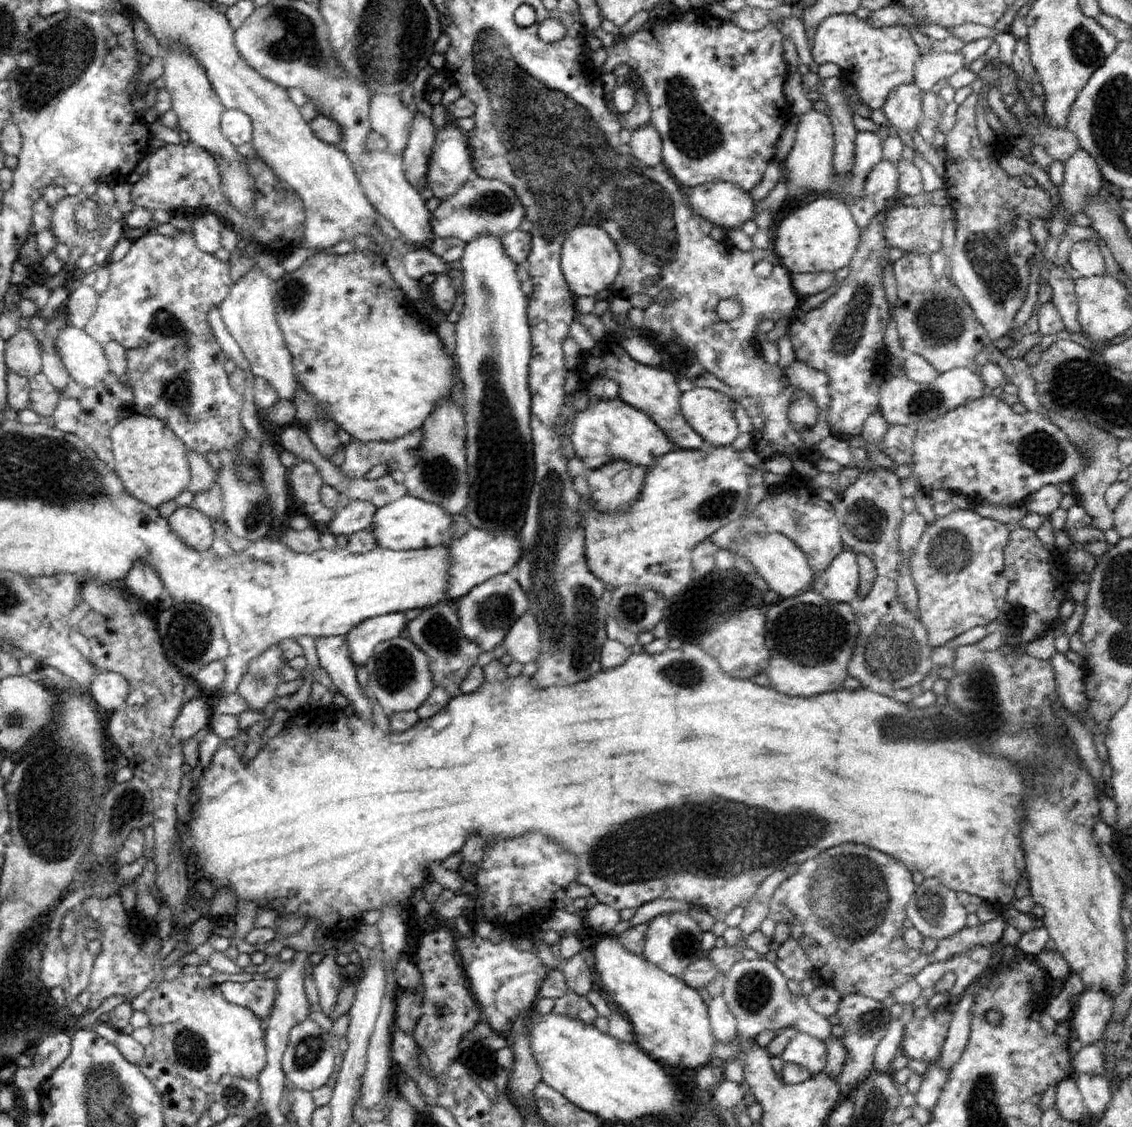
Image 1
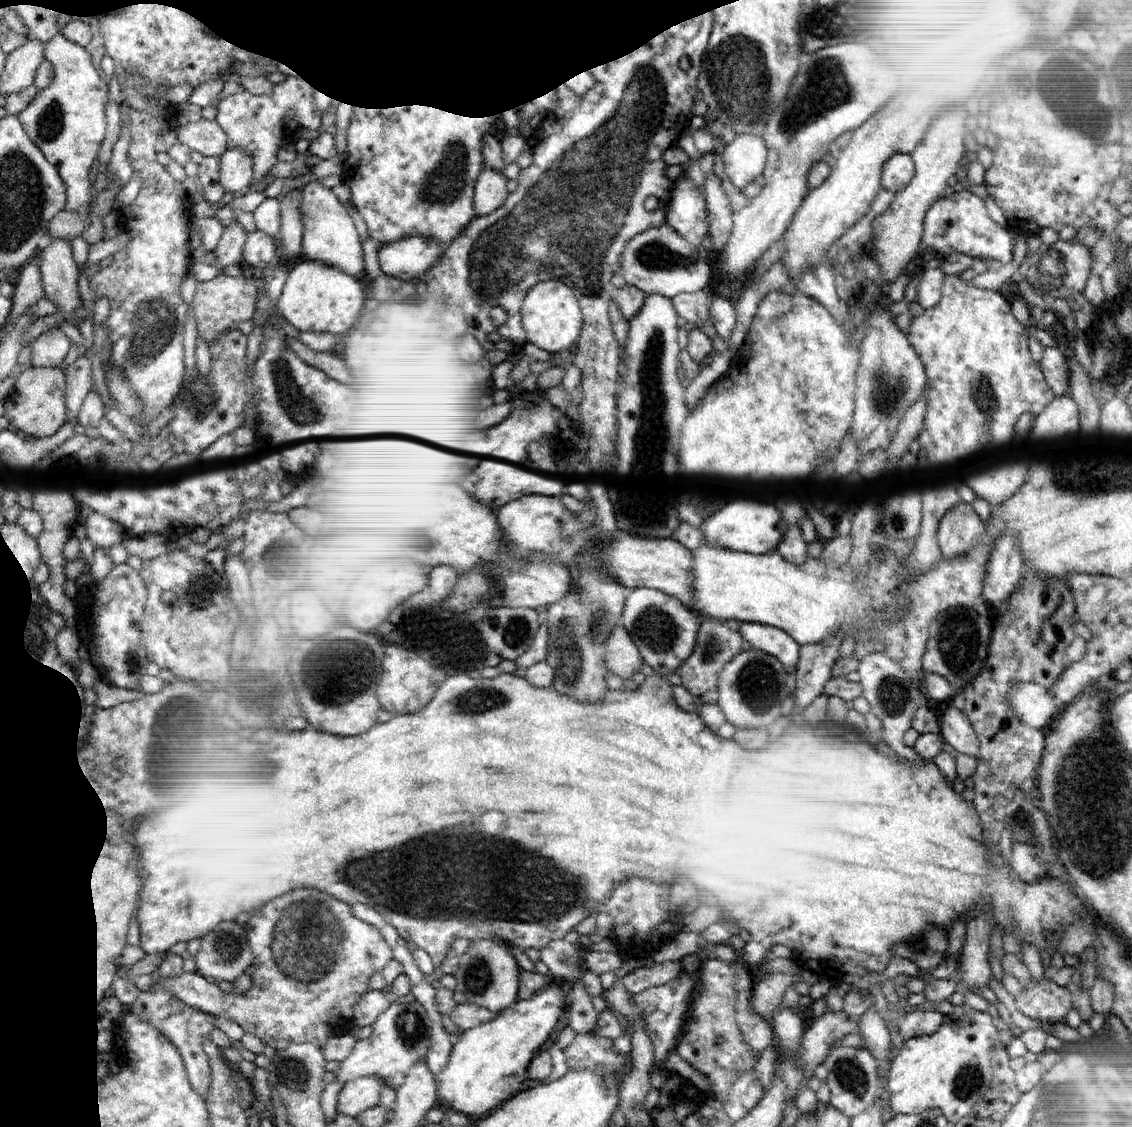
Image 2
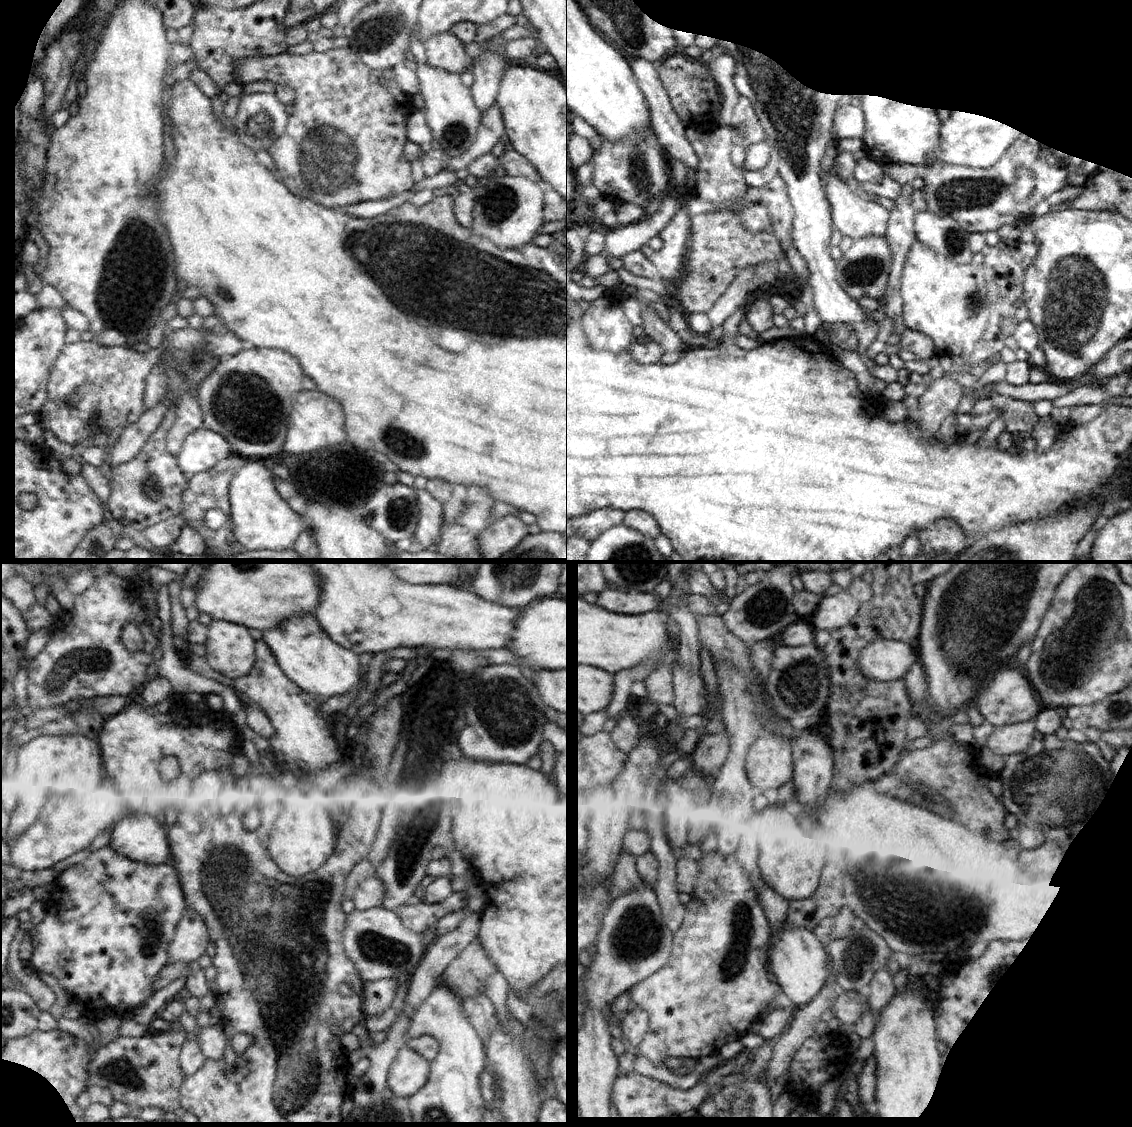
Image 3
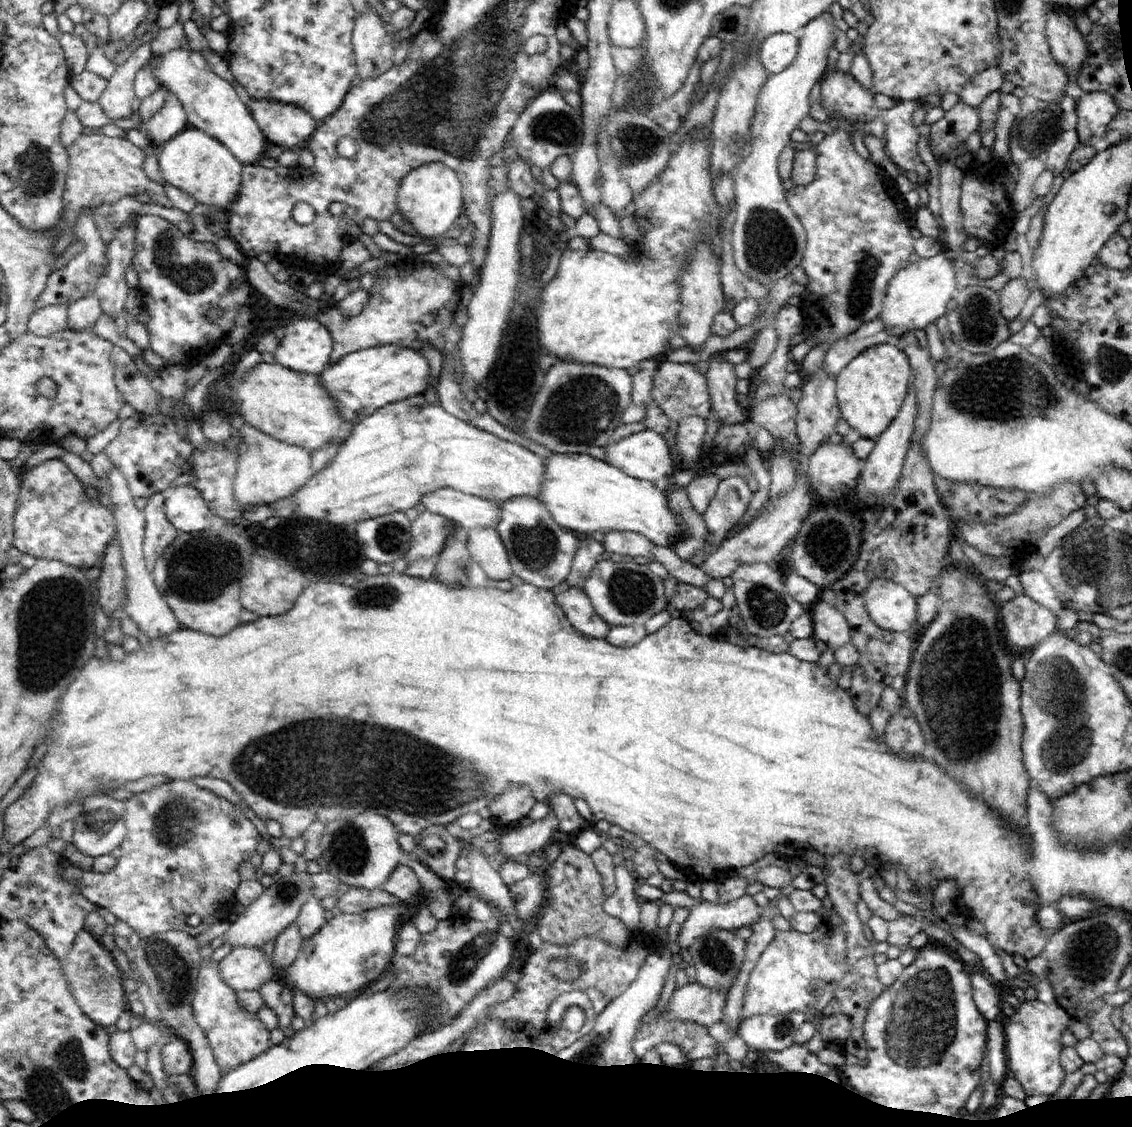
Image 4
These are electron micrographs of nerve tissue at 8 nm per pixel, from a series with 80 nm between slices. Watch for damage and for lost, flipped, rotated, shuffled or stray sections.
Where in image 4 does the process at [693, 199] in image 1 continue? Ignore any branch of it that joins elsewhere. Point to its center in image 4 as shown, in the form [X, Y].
[282, 125]

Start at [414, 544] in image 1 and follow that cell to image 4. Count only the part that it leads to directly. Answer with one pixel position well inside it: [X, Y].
[644, 456]

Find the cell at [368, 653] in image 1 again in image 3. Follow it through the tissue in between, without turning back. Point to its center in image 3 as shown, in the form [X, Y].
[615, 599]

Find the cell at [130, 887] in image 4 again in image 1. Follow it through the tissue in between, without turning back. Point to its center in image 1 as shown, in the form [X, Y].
[847, 908]

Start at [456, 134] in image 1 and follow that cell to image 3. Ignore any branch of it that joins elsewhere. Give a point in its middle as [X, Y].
[379, 995]

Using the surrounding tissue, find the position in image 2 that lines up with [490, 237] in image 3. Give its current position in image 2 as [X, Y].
[484, 935]

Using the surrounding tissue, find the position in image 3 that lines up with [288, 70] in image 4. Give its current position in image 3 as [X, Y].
[117, 892]

